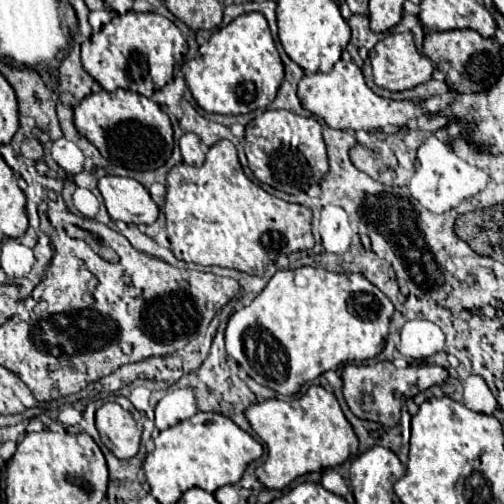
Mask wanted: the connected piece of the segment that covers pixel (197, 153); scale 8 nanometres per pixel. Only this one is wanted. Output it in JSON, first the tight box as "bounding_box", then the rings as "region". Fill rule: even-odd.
{"bounding_box":[180,133,204,165],"region":[[[184,133],[180,139],[180,151],[182,159],[190,165],[202,165],[204,163],[204,149],[202,141],[196,133]]]}

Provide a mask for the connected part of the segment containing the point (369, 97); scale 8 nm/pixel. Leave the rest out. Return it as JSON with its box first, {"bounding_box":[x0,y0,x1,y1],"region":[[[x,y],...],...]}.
{"bounding_box":[298,61,434,131],"region":[[[338,61],[330,73],[304,75],[300,79],[300,85],[298,85],[298,97],[300,97],[304,109],[308,109],[316,117],[324,119],[332,129],[344,129],[344,131],[358,131],[358,129],[380,131],[380,129],[386,129],[386,127],[406,127],[408,121],[418,121],[420,117],[434,117],[424,107],[424,101],[394,101],[394,99],[384,99],[384,97],[376,95],[366,85],[360,67],[356,67],[356,63],[352,63],[352,61]]]}

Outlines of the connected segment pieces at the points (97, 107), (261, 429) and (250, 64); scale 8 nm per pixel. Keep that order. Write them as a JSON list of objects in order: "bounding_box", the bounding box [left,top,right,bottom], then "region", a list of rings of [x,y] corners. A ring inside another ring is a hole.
[{"bounding_box":[74,91,174,169],"region":[[[98,91],[84,97],[74,107],[74,125],[100,151],[104,159],[126,169],[156,169],[172,155],[174,137],[168,115],[158,103],[134,91]]]},{"bounding_box":[246,385,358,489],"region":[[[312,385],[302,397],[292,401],[268,399],[256,403],[246,409],[246,417],[258,437],[268,445],[268,457],[256,469],[256,477],[268,489],[284,489],[300,475],[334,469],[358,453],[358,437],[344,417],[338,399],[320,385]]]},{"bounding_box":[182,13,284,115],"region":[[[244,13],[226,27],[218,29],[206,49],[182,65],[182,75],[198,101],[208,113],[246,115],[256,109],[266,109],[278,87],[284,81],[284,65],[276,51],[268,21],[262,13]]]}]

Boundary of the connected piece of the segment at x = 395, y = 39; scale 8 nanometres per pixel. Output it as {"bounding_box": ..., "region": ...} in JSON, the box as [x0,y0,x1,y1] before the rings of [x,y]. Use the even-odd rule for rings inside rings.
{"bounding_box":[370,31,434,91],"region":[[[408,31],[392,33],[392,35],[384,37],[382,41],[378,41],[376,47],[370,51],[370,63],[374,69],[374,83],[388,91],[404,91],[404,89],[416,87],[416,85],[428,81],[434,71],[432,61],[426,55],[418,53],[412,33],[408,33]]]}

